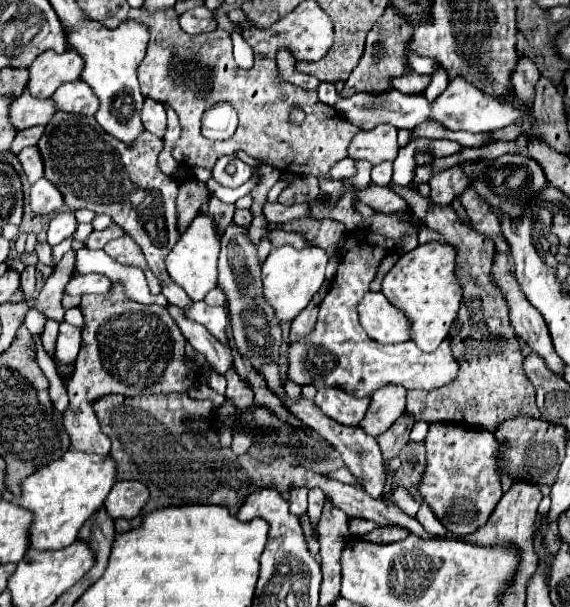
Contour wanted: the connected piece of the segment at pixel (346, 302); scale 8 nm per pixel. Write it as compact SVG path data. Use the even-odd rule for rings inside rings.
M371 229L347 233L345 243L341 243L337 249L327 249L329 257L333 253L339 255L339 269L329 293L319 305L319 321L315 331L303 341L289 345L289 377L295 383L313 383L317 389L325 385L337 385L349 393L355 393L357 397L363 397L371 395L375 389L387 383L399 383L407 389L431 391L457 377L459 361L453 357L449 337L443 339L435 351L425 353L413 341L381 345L369 339L363 331L357 305L369 293L369 285L375 279L381 259L391 251L397 251L395 243L379 233L373 233Z

